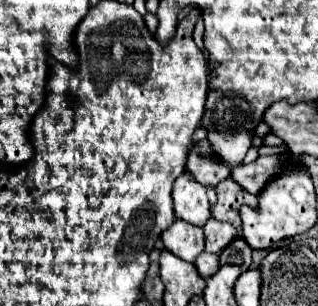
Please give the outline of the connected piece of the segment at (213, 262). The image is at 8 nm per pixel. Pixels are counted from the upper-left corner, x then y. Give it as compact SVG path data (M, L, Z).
M203 252L197 262L195 262L199 274L203 278L211 278L215 272L217 272L217 266L219 266L219 256L217 254L209 254L209 252Z

